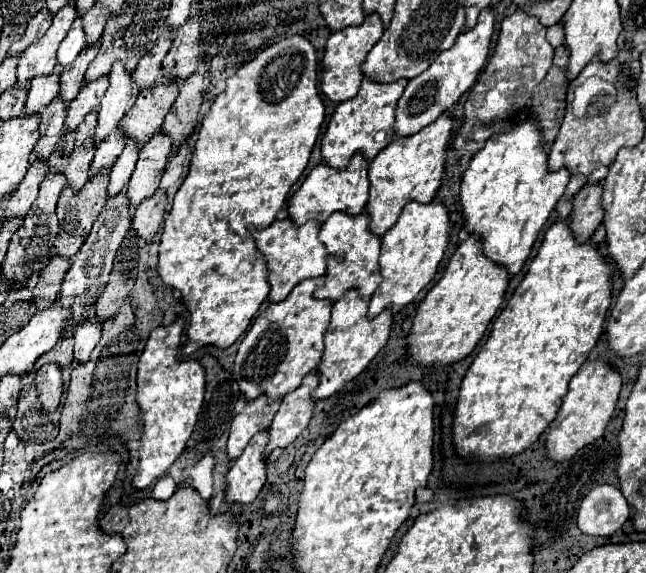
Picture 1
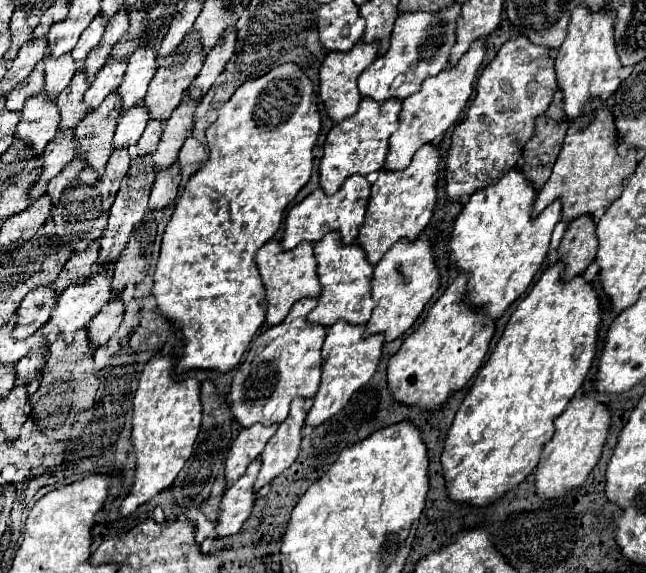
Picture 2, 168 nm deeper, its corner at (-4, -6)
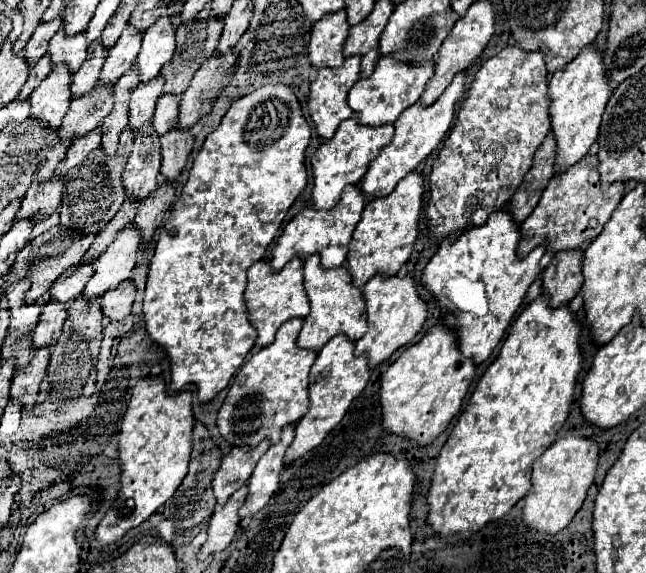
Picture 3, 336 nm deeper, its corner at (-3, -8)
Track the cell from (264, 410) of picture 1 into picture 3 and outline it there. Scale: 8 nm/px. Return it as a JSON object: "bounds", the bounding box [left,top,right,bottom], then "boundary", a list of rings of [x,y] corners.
{"bounds":[213,440,271,504],"boundary":[[[261,440],[255,448],[239,448],[235,446],[221,462],[215,478],[213,478],[213,492],[219,504],[225,504],[229,496],[235,492],[235,488],[243,486],[249,476],[253,474],[253,468],[257,466],[259,458],[267,452],[271,446],[269,440]]]}

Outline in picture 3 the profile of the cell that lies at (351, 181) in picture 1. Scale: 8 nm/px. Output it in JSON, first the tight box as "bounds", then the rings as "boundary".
{"bounds":[271,186,365,272],"boundary":[[[347,186],[343,190],[341,200],[337,202],[335,208],[331,210],[317,210],[317,208],[303,208],[295,218],[291,218],[279,240],[277,246],[273,248],[273,258],[271,258],[271,266],[275,272],[279,272],[283,268],[283,264],[287,264],[291,258],[299,256],[299,258],[307,258],[311,254],[319,254],[321,256],[321,264],[325,268],[335,268],[341,266],[347,258],[347,250],[349,250],[349,242],[353,236],[353,230],[361,218],[361,212],[365,208],[365,194],[359,190],[359,186]]]}

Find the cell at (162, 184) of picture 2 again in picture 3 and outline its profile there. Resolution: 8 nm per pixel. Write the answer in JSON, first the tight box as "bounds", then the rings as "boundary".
{"bounds":[161,128,193,182],"boundary":[[[177,128],[169,130],[161,138],[161,180],[175,182],[185,162],[193,150],[193,136],[189,132],[179,132]]]}

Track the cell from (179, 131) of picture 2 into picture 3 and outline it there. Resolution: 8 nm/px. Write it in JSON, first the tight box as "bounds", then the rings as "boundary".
{"bounds":[177,50,235,130],"boundary":[[[233,50],[227,54],[215,54],[203,62],[203,66],[195,72],[189,88],[183,92],[179,102],[179,120],[177,128],[189,130],[195,122],[199,122],[205,114],[211,112],[213,102],[221,94],[221,90],[229,84],[235,56]]]}

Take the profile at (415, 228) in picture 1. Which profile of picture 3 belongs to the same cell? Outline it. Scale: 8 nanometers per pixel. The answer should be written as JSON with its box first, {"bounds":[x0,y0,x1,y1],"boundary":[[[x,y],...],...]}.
{"bounds":[355,274,427,368],"boundary":[[[375,274],[365,286],[363,296],[367,300],[367,316],[369,316],[369,330],[367,334],[355,342],[355,356],[367,352],[369,368],[385,362],[397,348],[409,344],[417,332],[423,328],[427,320],[427,302],[419,296],[417,284],[413,276],[385,276]]]}

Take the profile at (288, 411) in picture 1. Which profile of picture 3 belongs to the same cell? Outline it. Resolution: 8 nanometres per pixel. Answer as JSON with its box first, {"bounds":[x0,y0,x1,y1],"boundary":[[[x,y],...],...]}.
{"bounds":[239,424,293,516],"boundary":[[[287,424],[287,428],[283,428],[281,440],[273,446],[269,446],[269,450],[263,454],[263,458],[257,462],[251,478],[249,478],[249,494],[245,504],[239,510],[239,516],[253,516],[257,514],[271,498],[271,494],[279,488],[279,478],[281,472],[285,470],[285,450],[289,448],[291,440],[293,440],[293,424]]]}

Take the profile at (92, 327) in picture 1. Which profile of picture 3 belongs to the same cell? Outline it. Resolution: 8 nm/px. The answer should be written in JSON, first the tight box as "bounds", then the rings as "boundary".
{"bounds":[101,282,135,322],"boundary":[[[131,282],[119,284],[115,290],[105,292],[105,298],[109,298],[109,302],[101,306],[103,316],[109,318],[111,322],[121,322],[131,312],[131,304],[135,298],[135,286]]]}

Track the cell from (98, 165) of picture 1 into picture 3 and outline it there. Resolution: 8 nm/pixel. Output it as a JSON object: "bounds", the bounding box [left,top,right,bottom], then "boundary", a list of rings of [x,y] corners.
{"bounds":[129,76,163,132],"boundary":[[[157,76],[147,84],[139,84],[135,92],[131,92],[129,100],[129,128],[133,132],[139,132],[147,120],[153,118],[157,98],[163,92],[163,78]]]}

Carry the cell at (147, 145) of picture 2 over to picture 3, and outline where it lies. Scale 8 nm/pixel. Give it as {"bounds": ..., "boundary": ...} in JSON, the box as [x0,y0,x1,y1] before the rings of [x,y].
{"bounds":[153,96,179,136],"boundary":[[[161,96],[157,100],[157,108],[155,108],[155,116],[153,116],[153,128],[159,136],[167,134],[175,124],[177,124],[177,116],[179,116],[179,98],[177,96]]]}

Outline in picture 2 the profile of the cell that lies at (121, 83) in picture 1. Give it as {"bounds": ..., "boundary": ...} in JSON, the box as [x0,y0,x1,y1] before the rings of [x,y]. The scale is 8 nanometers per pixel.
{"bounds":[120,46,158,110],"boundary":[[[140,46],[128,62],[128,70],[124,74],[124,80],[120,84],[120,96],[122,96],[122,110],[128,110],[134,104],[142,104],[146,96],[146,88],[156,74],[156,58],[158,50],[150,46]]]}

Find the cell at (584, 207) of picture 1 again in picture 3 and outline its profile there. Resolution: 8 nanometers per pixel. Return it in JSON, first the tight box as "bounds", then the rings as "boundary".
{"bounds":[543,250,583,306],"boundary":[[[563,250],[553,256],[543,272],[543,290],[551,296],[549,304],[559,306],[575,298],[583,284],[583,250]]]}

